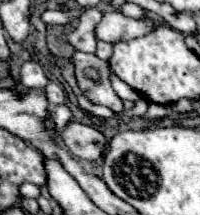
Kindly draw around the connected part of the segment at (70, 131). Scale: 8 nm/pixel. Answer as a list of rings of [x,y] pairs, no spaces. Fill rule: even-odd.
[[[69,122],[61,134],[61,140],[65,142],[65,146],[75,158],[89,160],[89,162],[101,158],[107,144],[105,136],[97,128],[81,122]]]

